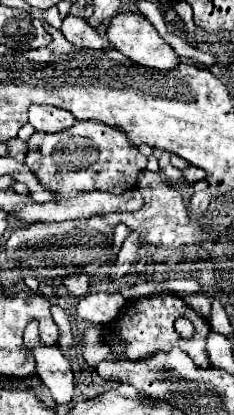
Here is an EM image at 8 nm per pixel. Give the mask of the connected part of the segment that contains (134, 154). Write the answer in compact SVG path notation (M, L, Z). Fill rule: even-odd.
M86 120L56 134L34 132L28 140L26 164L56 198L70 198L92 190L122 194L128 188L136 188L138 174L146 168L146 156L128 142L122 130ZM76 164L80 164L80 172L76 172Z

